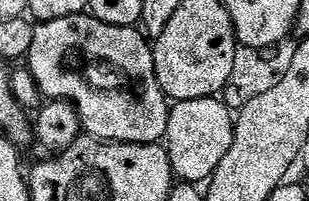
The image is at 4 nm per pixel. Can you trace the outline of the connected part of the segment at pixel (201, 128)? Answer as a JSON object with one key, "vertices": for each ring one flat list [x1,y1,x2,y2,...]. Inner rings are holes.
{"vertices":[[211,97,209,99,180,99,171,106,164,146,166,152,170,155,174,174,179,180,209,180,210,176,214,174,215,169,220,165,220,161,224,161,224,153,228,153,228,149,232,149,232,137,234,136,236,119,232,111,230,115,229,109,220,100,221,98,218,97]]}

